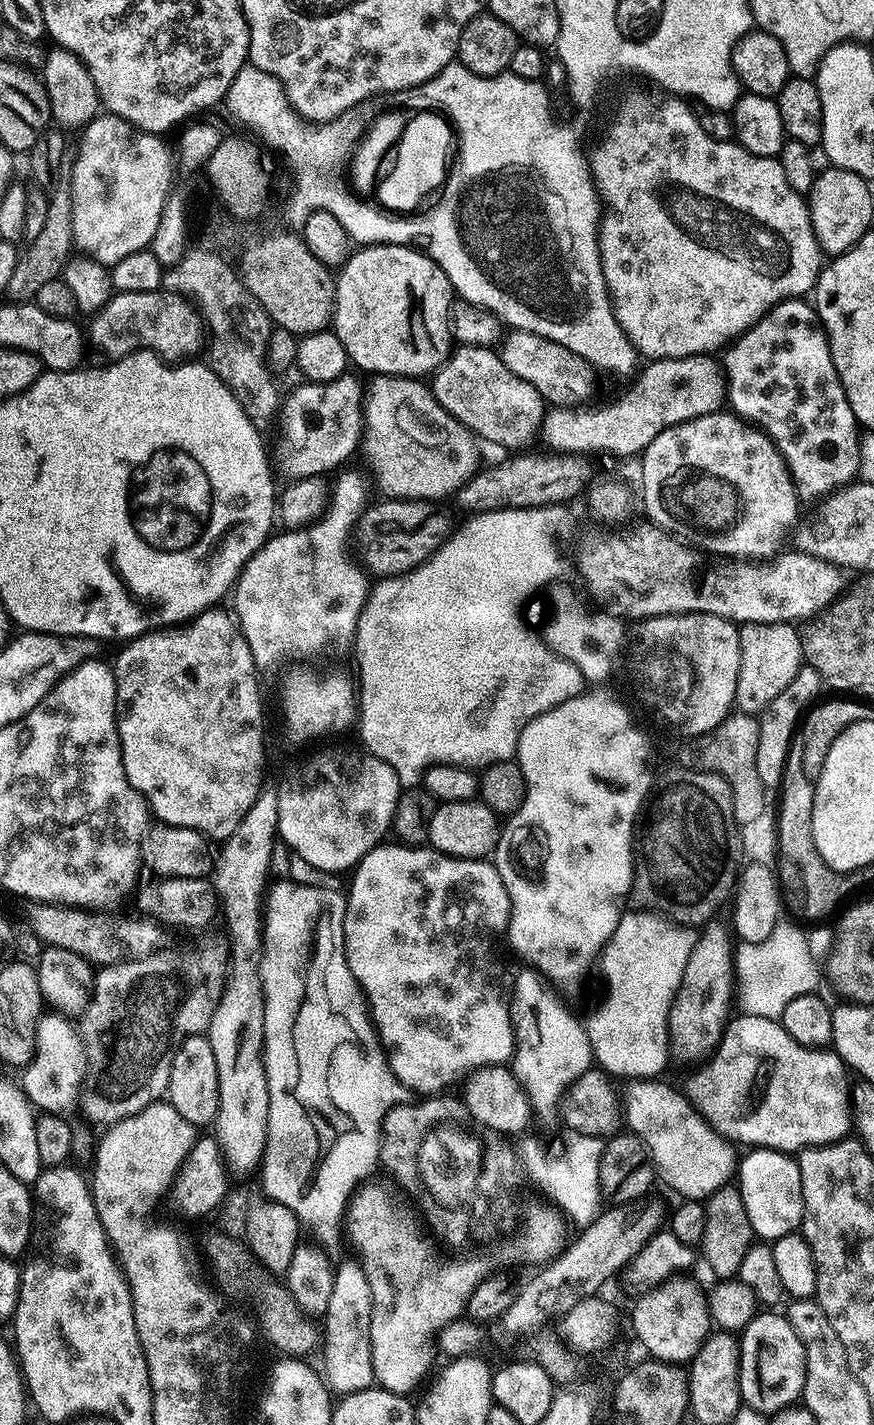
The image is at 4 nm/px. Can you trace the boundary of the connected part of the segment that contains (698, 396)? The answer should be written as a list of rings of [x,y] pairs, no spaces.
[[[715,355],[666,358],[645,364],[648,365],[644,373],[631,381],[632,389],[622,393],[614,404],[590,412],[577,411],[573,407],[553,407],[545,415],[542,429],[542,440],[544,436],[545,442],[552,447],[549,449],[556,454],[606,451],[635,457],[643,453],[644,448],[662,434],[662,430],[714,414],[725,407],[728,385],[721,361]]]

